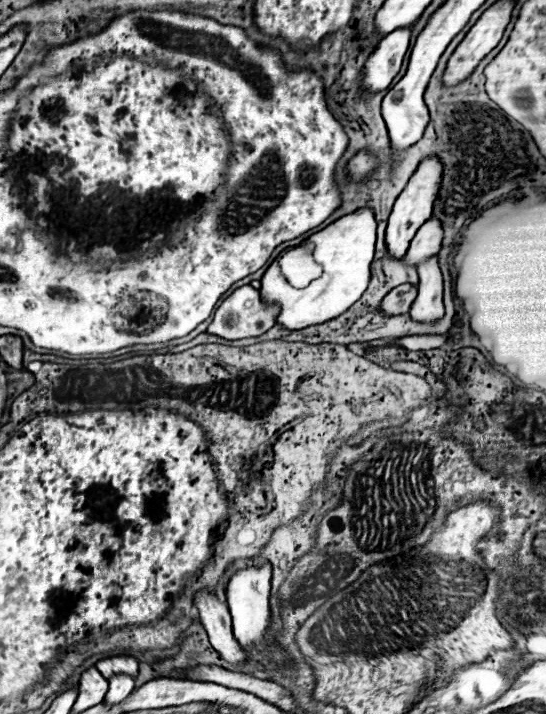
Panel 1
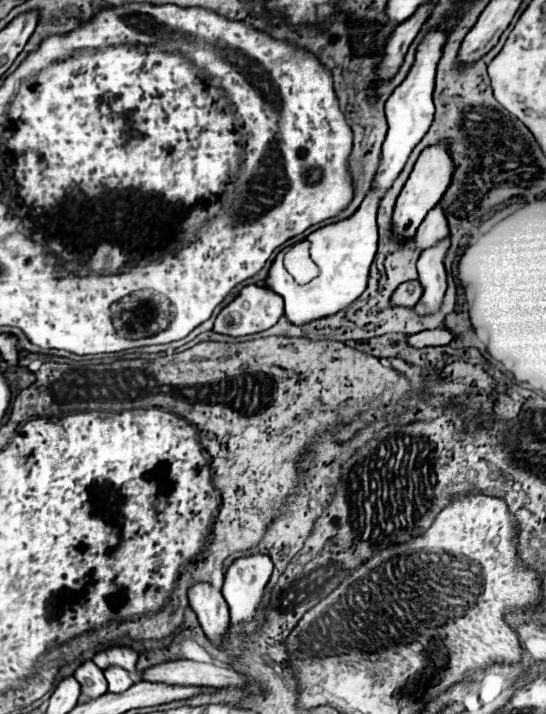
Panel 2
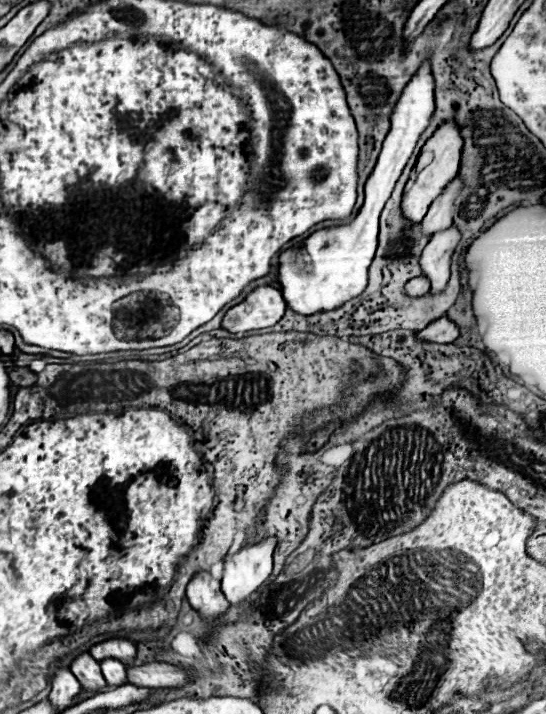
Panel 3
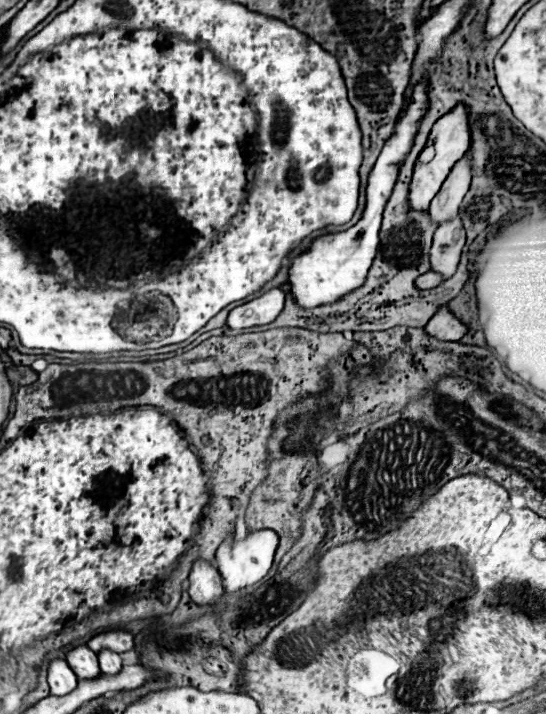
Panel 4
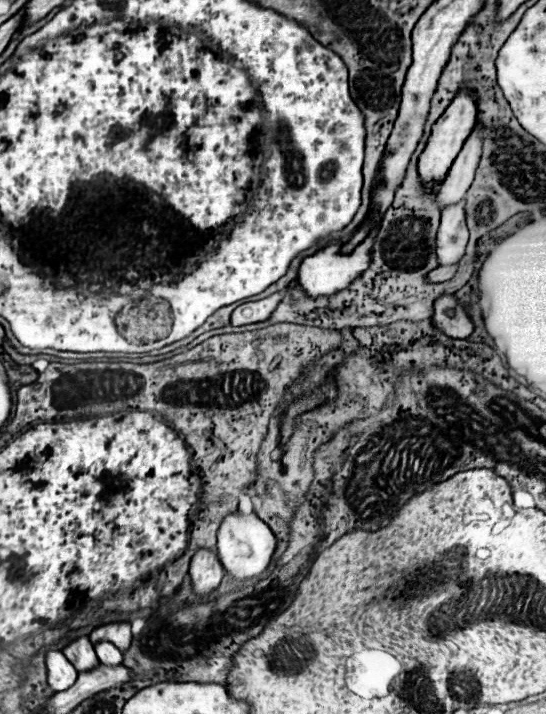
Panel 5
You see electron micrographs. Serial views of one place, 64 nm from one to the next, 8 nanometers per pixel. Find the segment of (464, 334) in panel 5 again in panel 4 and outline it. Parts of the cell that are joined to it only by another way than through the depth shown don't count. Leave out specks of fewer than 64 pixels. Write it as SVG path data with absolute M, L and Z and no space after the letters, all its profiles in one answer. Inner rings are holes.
M444 304L438 308L434 318L426 324L426 332L440 340L458 342L468 332L468 326L448 310L448 304Z

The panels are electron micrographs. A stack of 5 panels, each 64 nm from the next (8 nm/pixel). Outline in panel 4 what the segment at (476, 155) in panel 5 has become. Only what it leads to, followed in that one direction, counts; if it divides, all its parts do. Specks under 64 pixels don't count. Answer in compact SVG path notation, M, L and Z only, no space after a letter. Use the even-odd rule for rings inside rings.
M468 150L450 170L448 178L444 180L440 192L430 202L430 216L436 224L442 224L444 220L450 220L464 200L464 194L470 188L472 180L472 150Z

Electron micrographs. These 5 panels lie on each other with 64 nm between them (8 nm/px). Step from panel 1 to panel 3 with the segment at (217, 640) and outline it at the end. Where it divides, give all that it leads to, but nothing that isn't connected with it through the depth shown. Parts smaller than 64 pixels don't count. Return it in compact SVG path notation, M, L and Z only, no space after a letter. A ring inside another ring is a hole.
M198 570L192 576L186 586L186 596L192 608L198 610L206 618L206 622L218 620L218 616L228 608L228 600L220 590L220 582L206 570Z

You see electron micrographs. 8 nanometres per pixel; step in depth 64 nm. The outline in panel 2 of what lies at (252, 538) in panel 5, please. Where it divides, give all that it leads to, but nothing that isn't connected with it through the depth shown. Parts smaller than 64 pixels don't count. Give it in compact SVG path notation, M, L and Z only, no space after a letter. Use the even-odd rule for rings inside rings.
M246 554L232 562L224 576L222 594L230 606L234 628L242 630L254 618L270 576L272 560L268 554Z

